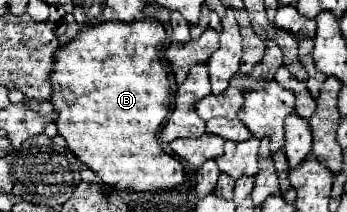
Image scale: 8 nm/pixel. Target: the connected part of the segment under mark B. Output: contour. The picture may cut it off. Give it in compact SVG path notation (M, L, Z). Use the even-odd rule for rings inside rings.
M143 17L135 23L100 23L91 29L82 27L75 39L57 51L51 73L51 101L59 113L55 125L71 151L73 145L83 145L79 153L73 151L75 157L111 189L165 191L175 189L185 181L185 169L181 161L165 153L159 143L161 129L171 109L171 81L161 55L167 47L165 43L165 27L151 17Z

